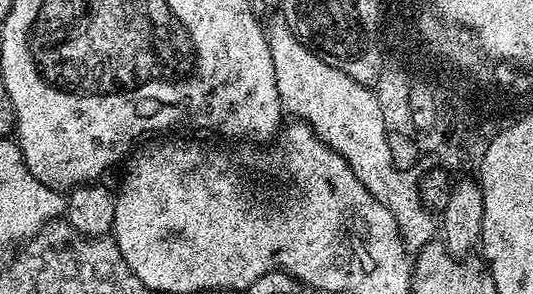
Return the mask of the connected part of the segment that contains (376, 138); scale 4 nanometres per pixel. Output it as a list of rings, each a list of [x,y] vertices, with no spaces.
[[[278,20],[268,26],[268,41],[272,52],[272,64],[276,72],[276,92],[280,96],[283,107],[289,113],[291,110],[295,119],[310,126],[315,136],[324,145],[330,146],[350,165],[350,171],[354,173],[356,180],[360,180],[360,184],[364,184],[367,192],[376,200],[380,200],[380,204],[384,204],[388,212],[392,212],[407,251],[417,252],[424,249],[429,242],[435,241],[436,218],[422,202],[419,184],[415,182],[414,174],[394,174],[394,170],[390,170],[390,154],[386,154],[386,141],[384,140],[387,128],[383,115],[380,113],[380,105],[377,104],[375,91],[369,85],[352,80],[352,76],[324,64],[324,60],[320,60],[318,54],[313,54],[291,32],[285,21]]]

